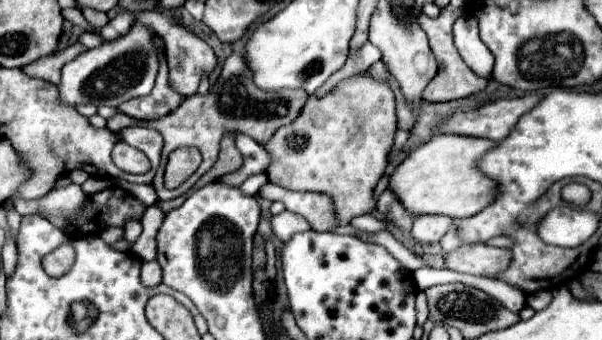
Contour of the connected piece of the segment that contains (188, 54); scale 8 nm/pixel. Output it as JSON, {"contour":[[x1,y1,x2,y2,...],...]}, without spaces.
{"contour":[[149,24,149,26,165,42,165,56,167,56,167,66,169,66,169,84,171,84,171,88,175,92,183,94,183,96,195,94,201,76,211,74,211,70,217,64,217,56,213,54,211,46,181,24]]}

